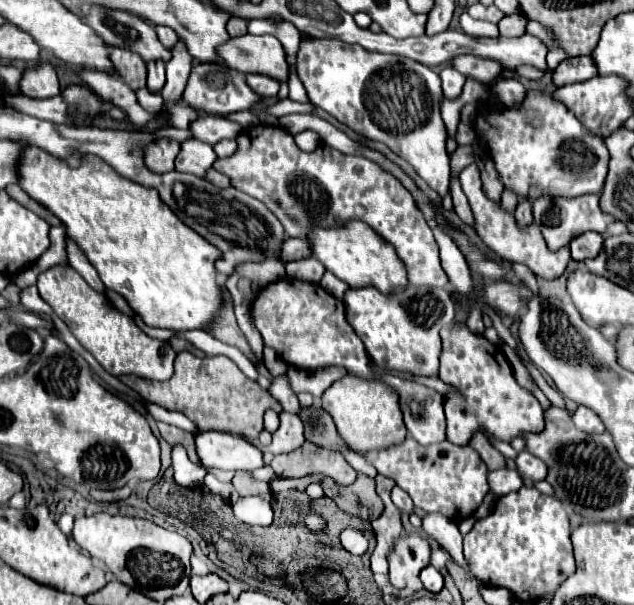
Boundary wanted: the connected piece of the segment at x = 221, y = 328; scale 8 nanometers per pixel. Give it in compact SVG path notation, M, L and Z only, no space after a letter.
M225 293L225 297L227 297L227 305L225 305L223 313L221 313L221 315L215 319L215 323L211 325L209 333L211 333L213 337L217 337L219 341L223 341L223 343L227 343L227 345L237 347L241 353L245 353L245 357L249 357L249 359L257 365L257 363L259 363L259 359L257 359L257 357L255 357L255 353L251 351L251 347L249 347L249 343L247 343L245 335L241 333L241 329L239 329L239 325L237 325L237 321L235 321L231 295L229 295L229 293Z

